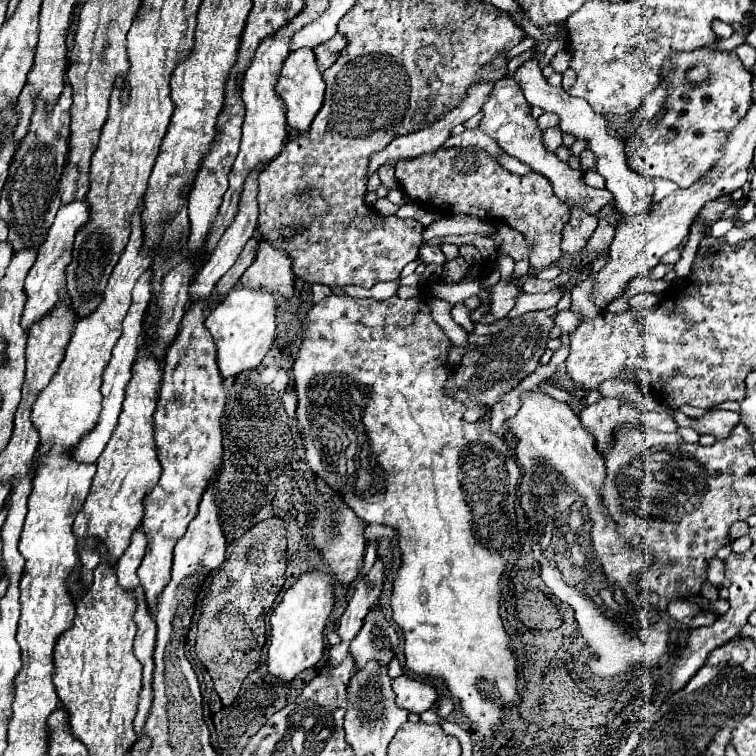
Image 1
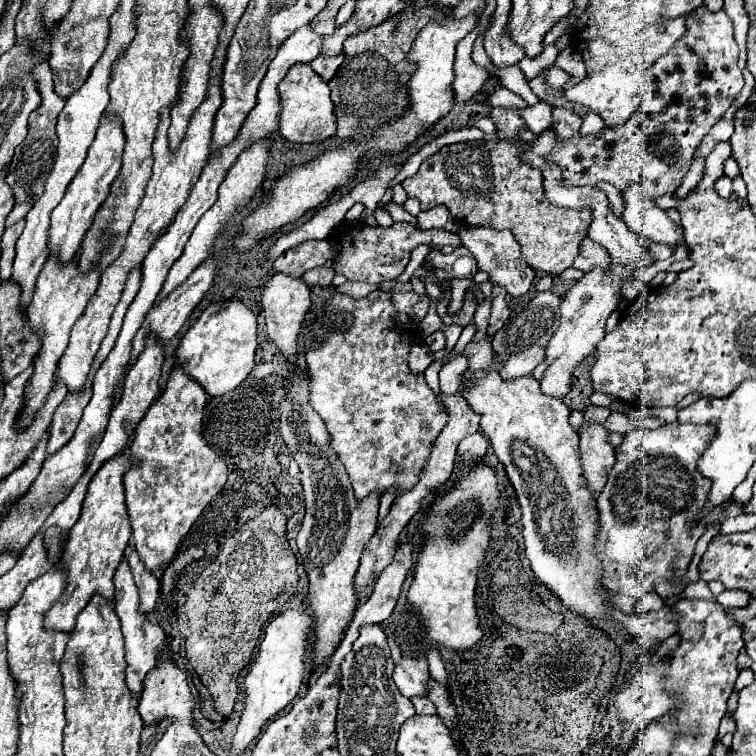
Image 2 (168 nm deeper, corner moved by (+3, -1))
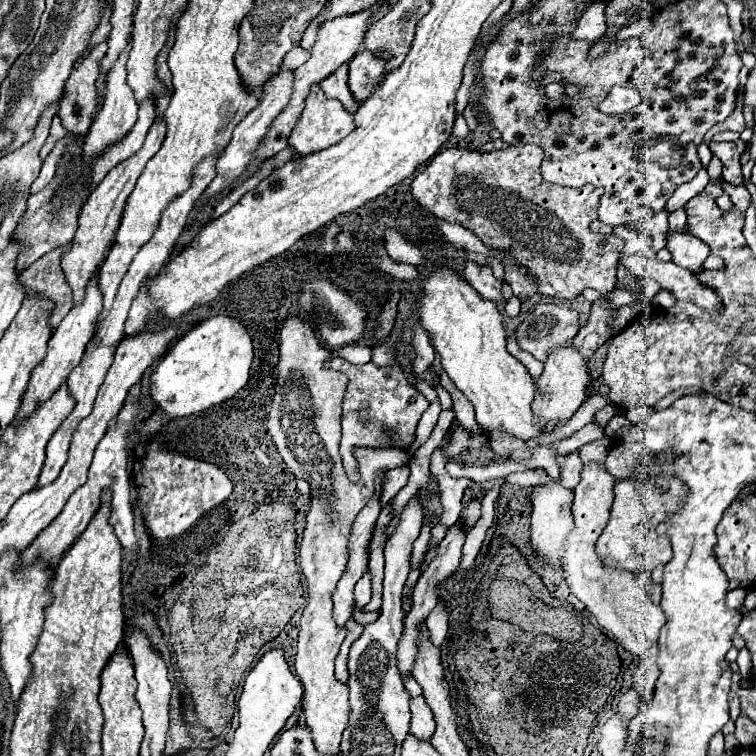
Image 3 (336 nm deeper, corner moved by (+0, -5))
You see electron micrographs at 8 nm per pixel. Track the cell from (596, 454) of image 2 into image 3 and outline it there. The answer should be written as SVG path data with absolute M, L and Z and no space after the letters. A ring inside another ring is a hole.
M591 461L583 465L581 481L575 487L575 501L573 501L573 517L575 517L575 529L571 531L567 545L565 545L565 569L567 569L567 585L571 593L595 615L597 623L615 635L615 639L631 653L639 657L639 667L633 675L633 681L637 685L637 691L643 701L649 701L653 697L655 681L659 677L657 671L657 659L659 655L658 638L661 627L666 622L666 617L658 605L654 606L653 615L637 603L633 595L635 589L635 577L627 571L609 569L597 559L595 553L595 541L599 539L601 531L605 529L609 521L609 511L613 503L613 485L617 479L605 471L603 463Z

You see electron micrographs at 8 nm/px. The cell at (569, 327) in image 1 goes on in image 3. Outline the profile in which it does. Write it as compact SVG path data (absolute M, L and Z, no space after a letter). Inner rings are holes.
M565 343L561 347L555 347L545 361L543 375L537 379L537 387L543 391L543 395L537 395L537 399L533 403L533 411L537 413L539 419L565 421L583 403L587 385L589 385L589 369L587 369L585 357L581 357L581 353L573 347L573 343Z

